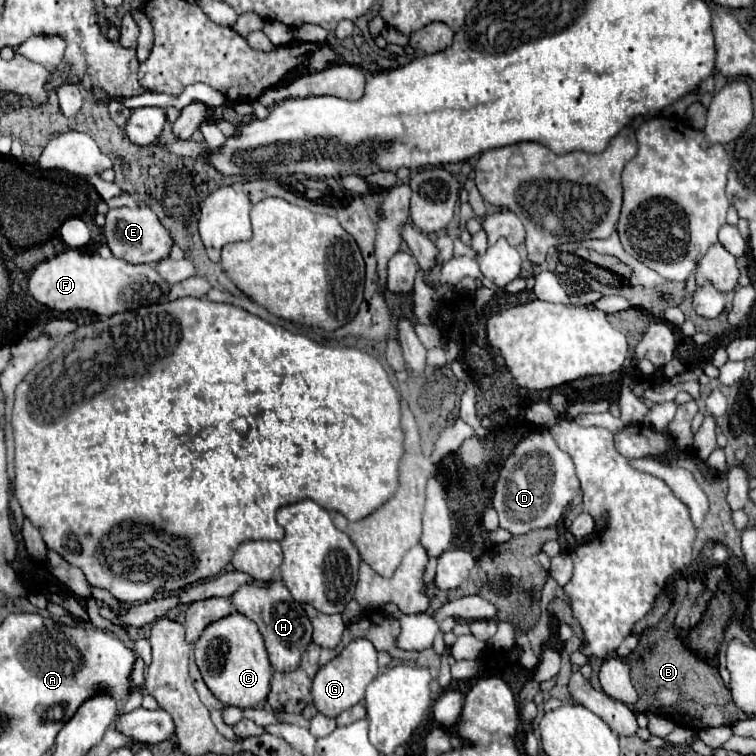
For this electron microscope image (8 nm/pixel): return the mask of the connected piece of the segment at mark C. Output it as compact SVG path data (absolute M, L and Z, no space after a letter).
M235 611L219 621L209 623L209 627L205 627L201 637L195 641L195 661L201 669L205 685L225 705L251 709L265 701L273 669L257 625L243 613Z

